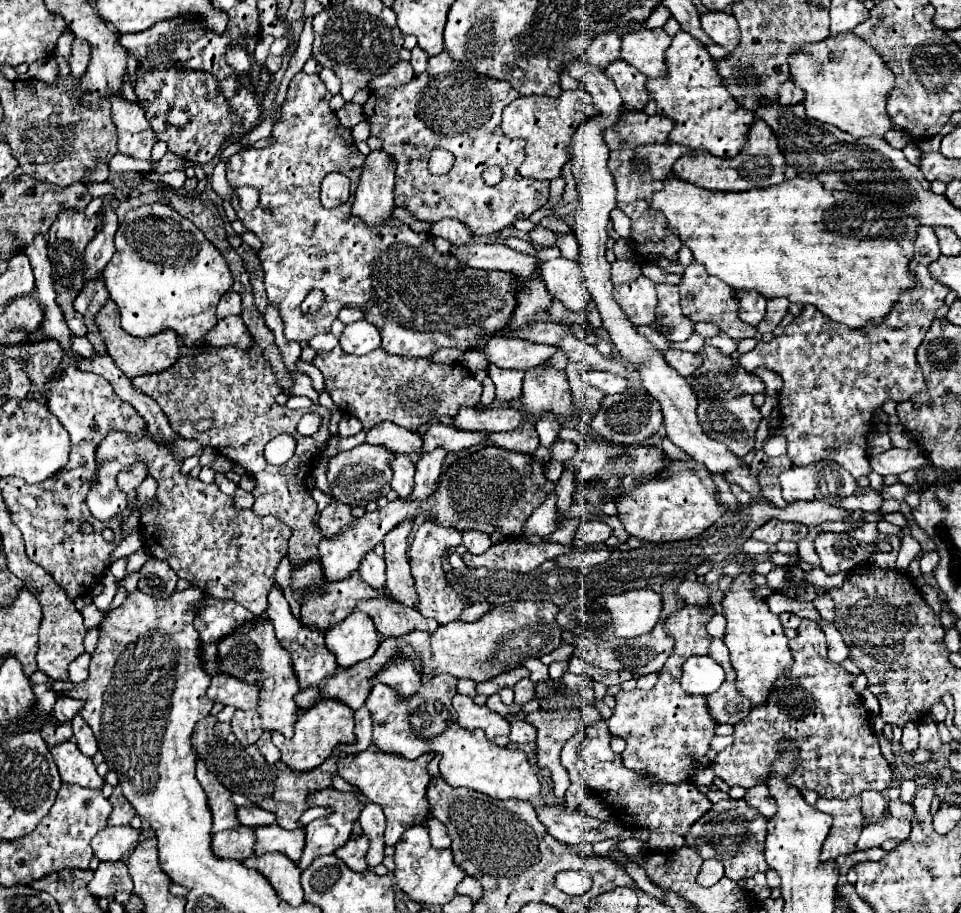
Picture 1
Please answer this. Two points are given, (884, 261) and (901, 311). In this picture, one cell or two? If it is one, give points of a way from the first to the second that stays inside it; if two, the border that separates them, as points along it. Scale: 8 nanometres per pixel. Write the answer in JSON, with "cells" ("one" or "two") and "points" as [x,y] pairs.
{"cells":"two","points":[[876,323],[881,323],[889,314],[889,309],[899,300],[899,293],[912,288],[914,285],[909,271],[909,263],[912,256]]}

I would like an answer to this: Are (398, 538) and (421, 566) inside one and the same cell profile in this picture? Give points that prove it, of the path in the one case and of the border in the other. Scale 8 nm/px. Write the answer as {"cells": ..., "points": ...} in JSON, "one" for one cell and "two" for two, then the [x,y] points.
{"cells":"two","points":[[409,543],[409,547],[407,549],[407,557],[409,560],[412,576],[415,580],[416,592],[419,596],[417,608]]}

